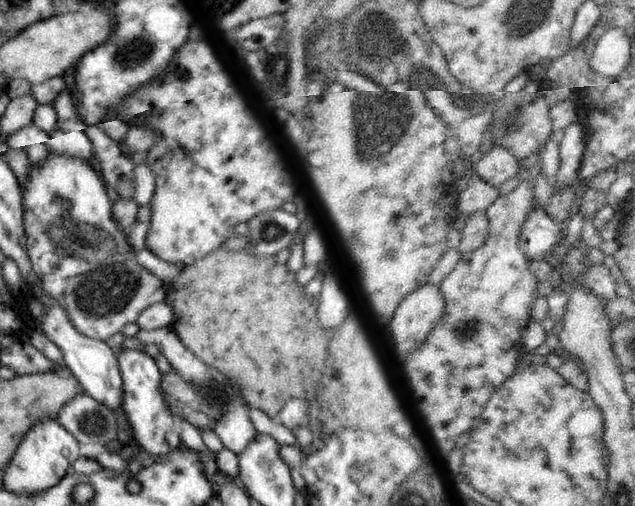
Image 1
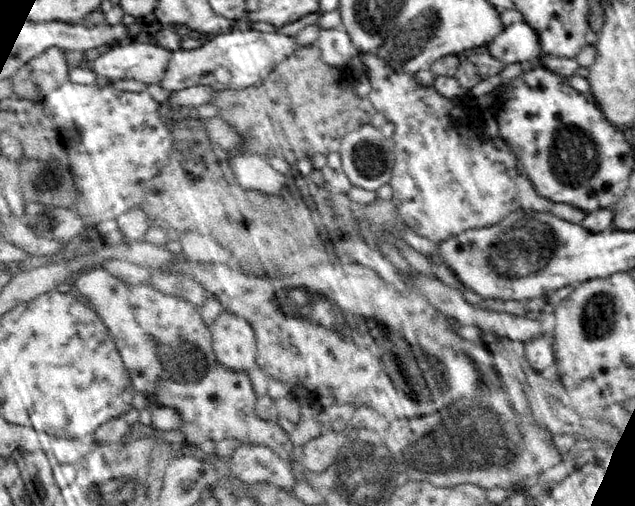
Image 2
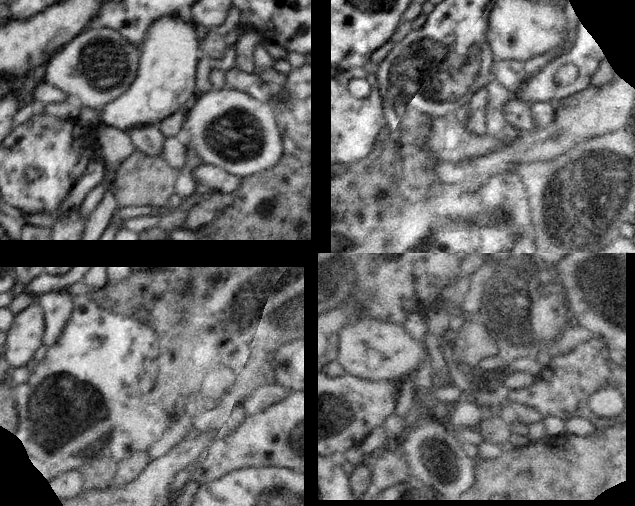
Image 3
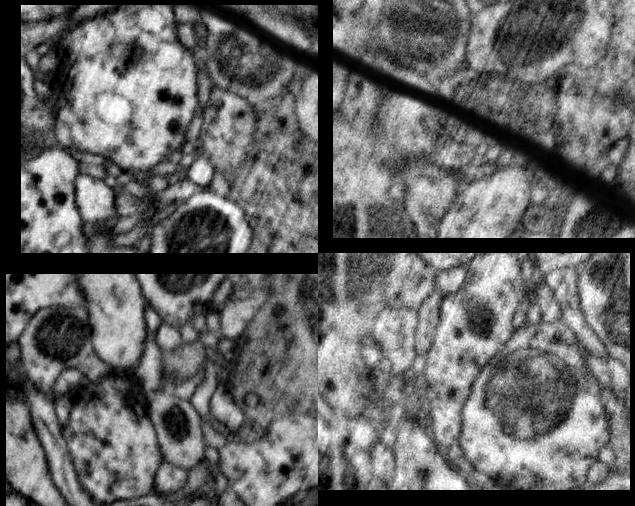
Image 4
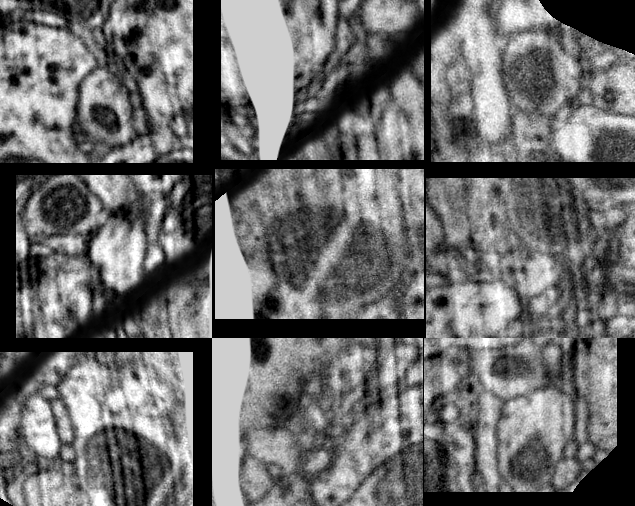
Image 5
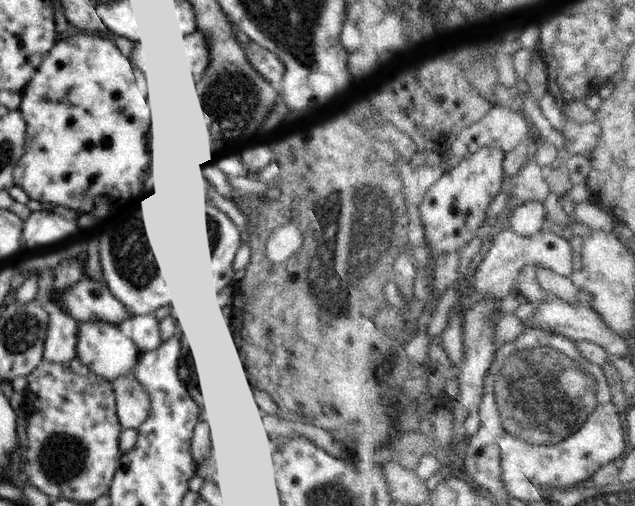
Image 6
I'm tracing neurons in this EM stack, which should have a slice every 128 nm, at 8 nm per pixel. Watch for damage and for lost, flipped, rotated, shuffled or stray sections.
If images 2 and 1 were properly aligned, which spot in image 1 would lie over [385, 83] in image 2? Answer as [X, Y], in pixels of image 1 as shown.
[169, 254]

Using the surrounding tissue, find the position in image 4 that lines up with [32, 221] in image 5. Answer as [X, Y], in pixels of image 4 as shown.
[41, 368]

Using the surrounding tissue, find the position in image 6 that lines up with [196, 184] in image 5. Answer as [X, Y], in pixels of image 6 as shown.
[110, 241]

